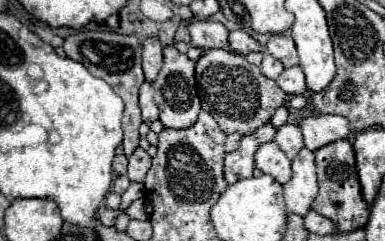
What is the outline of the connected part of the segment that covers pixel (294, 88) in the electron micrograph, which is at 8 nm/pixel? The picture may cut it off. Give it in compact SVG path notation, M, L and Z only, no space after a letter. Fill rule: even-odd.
M288 67L282 71L282 75L276 79L278 87L288 95L304 95L308 91L304 73L300 67Z

